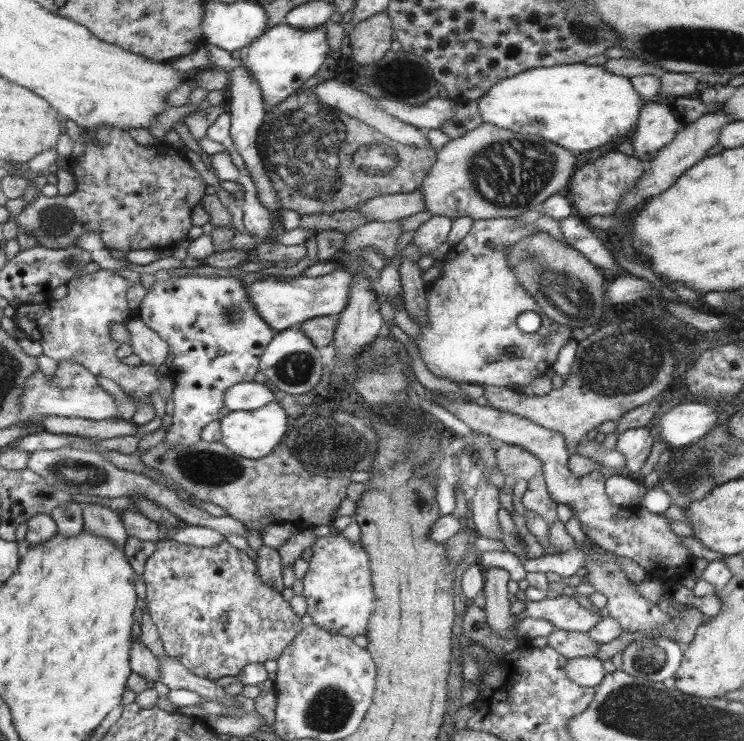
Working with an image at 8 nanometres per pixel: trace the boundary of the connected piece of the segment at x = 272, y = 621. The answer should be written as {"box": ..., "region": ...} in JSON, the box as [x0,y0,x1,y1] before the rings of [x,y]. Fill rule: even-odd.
{"box":[142,538,303,681],"region":[[[162,538],[156,542],[155,550],[147,557],[142,574],[145,584],[144,602],[147,603],[146,609],[151,617],[151,621],[153,621],[153,625],[157,627],[159,640],[163,643],[163,651],[165,651],[165,654],[170,658],[179,658],[179,663],[188,672],[191,672],[191,674],[198,678],[213,681],[213,679],[219,679],[225,676],[235,677],[249,664],[262,664],[265,660],[277,661],[277,656],[284,653],[289,642],[292,642],[293,638],[295,638],[303,628],[299,616],[291,612],[289,604],[281,598],[281,594],[277,591],[273,591],[269,586],[263,584],[262,580],[259,580],[259,576],[255,574],[253,560],[247,558],[243,552],[239,552],[239,549],[231,546],[225,540],[211,547],[197,548],[191,544],[177,543],[171,538]]]}

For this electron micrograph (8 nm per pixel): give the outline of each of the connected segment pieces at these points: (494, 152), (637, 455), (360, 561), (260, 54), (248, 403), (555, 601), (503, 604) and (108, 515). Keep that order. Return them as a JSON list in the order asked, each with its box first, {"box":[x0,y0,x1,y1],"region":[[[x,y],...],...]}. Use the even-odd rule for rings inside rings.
[{"box":[419,123,575,221],"region":[[[481,123],[463,136],[450,139],[442,149],[436,150],[436,162],[424,176],[419,187],[424,208],[435,216],[456,219],[468,216],[473,221],[490,218],[515,218],[523,211],[537,209],[549,196],[558,193],[573,174],[575,158],[561,146],[551,144],[537,136],[513,134],[495,126]]]},{"box":[614,427,655,475],"region":[[[650,427],[629,428],[618,434],[614,449],[623,454],[627,475],[637,475],[651,452],[654,440],[655,435]]]},{"box":[301,534,376,639],"region":[[[341,534],[316,537],[310,549],[311,557],[306,562],[308,569],[301,581],[303,585],[302,596],[307,603],[307,615],[313,619],[313,624],[321,627],[322,630],[329,631],[331,634],[341,635],[349,639],[366,635],[368,619],[372,616],[376,600],[372,588],[371,562],[368,553],[360,542],[350,542]]]},{"box":[239,22,327,113],"region":[[[281,22],[270,29],[265,29],[265,32],[247,45],[247,50],[242,52],[239,61],[249,70],[249,74],[253,74],[255,82],[259,84],[265,113],[284,98],[291,96],[296,88],[317,72],[319,64],[325,60],[327,54],[323,29],[325,23],[309,30],[309,28],[296,28]]]},{"box":[224,382,275,412],"region":[[[239,382],[225,389],[224,407],[231,412],[258,410],[269,402],[275,402],[274,396],[263,383]]]},{"box":[521,596,601,633],"region":[[[572,596],[546,597],[539,602],[526,603],[526,610],[521,616],[542,619],[549,622],[554,629],[568,632],[587,633],[601,616],[593,615],[575,602]]]},{"box":[484,568,515,639],"region":[[[484,568],[485,621],[489,629],[501,639],[511,639],[514,636],[512,625],[515,616],[509,612],[511,597],[507,592],[509,573],[504,569]]]},{"box":[81,503,128,548],"region":[[[92,503],[81,504],[81,508],[82,530],[113,542],[113,546],[117,546],[117,548],[124,548],[128,533],[116,511]]]}]

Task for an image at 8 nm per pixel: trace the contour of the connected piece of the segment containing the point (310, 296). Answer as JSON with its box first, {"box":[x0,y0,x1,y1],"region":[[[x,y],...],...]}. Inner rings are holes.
{"box":[245,270,353,332],"region":[[[333,270],[325,276],[296,277],[291,279],[269,278],[246,284],[245,296],[251,306],[259,312],[261,318],[281,332],[290,327],[299,327],[301,323],[315,317],[327,317],[329,314],[339,314],[349,302],[349,281],[353,277],[345,270]]]}

